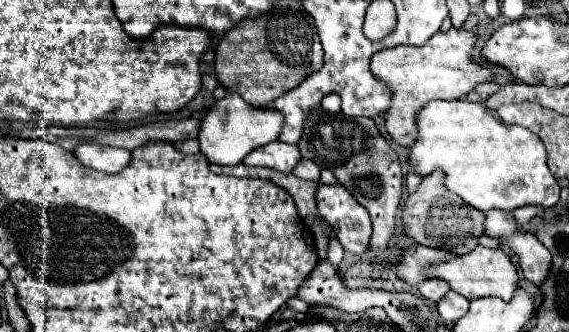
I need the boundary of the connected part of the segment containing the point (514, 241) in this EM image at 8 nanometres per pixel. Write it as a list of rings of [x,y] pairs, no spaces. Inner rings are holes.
[[[485,212],[485,234],[499,240],[499,246],[509,248],[519,258],[519,268],[527,280],[541,284],[547,278],[551,268],[549,250],[535,238],[535,234],[521,230],[511,212]]]

